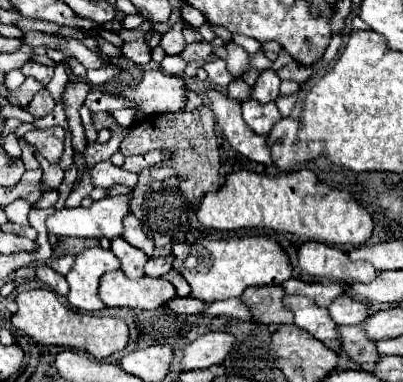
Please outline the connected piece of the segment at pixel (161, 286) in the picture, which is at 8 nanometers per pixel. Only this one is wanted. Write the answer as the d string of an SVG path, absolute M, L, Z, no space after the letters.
M120 269L110 271L100 281L100 299L108 307L130 309L156 309L176 297L176 289L170 281L158 277L128 279Z

